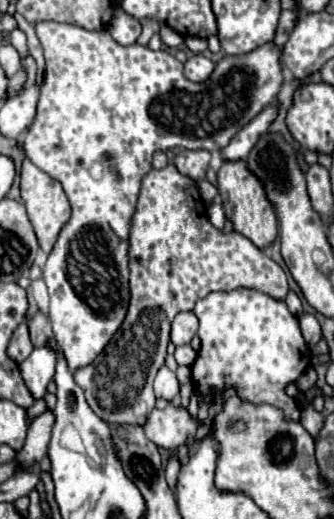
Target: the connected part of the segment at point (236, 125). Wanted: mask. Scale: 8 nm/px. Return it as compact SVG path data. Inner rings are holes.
M42 21L38 25L34 25L36 29L36 35L44 47L44 59L46 59L46 77L44 77L44 83L40 87L40 101L38 101L38 115L32 123L32 127L24 133L22 141L24 141L24 151L26 151L26 157L36 165L40 167L44 173L48 173L52 179L60 181L62 183L62 189L72 205L72 217L70 221L64 225L64 229L60 231L60 237L46 261L46 267L42 269L42 277L46 281L46 287L48 287L48 293L50 293L50 309L48 309L48 317L50 317L50 325L52 325L52 335L58 343L58 349L62 351L62 357L66 359L68 363L68 369L74 373L76 369L88 365L90 361L94 361L94 357L106 347L106 343L112 339L112 335L118 331L118 327L122 325L124 317L126 317L126 309L128 309L128 301L130 301L130 291L128 291L128 229L130 229L130 217L134 213L134 205L136 205L136 199L138 199L138 191L140 191L140 181L142 177L152 169L152 155L156 151L168 151L168 149L174 149L174 147L184 147L184 149L206 149L206 151L220 151L224 149L230 139L244 127L248 125L264 107L268 107L276 93L280 91L280 85L282 85L282 67L280 67L280 61L278 61L278 51L272 47L272 43L266 43L246 55L228 55L224 57L218 65L216 65L216 71L212 73L212 77L206 81L206 83L192 83L192 81L186 81L184 73L182 73L182 63L170 55L168 51L152 51L140 43L132 43L132 45L120 45L112 39L112 35L108 31L88 31L88 29L82 29L82 27L76 27L76 25L66 25L66 23L56 23L56 21ZM104 153L110 153L111 159L106 160L102 155ZM100 161L106 169L106 173L101 176L92 177L88 173L88 167L92 163ZM113 164L118 169L119 176L113 174Z

